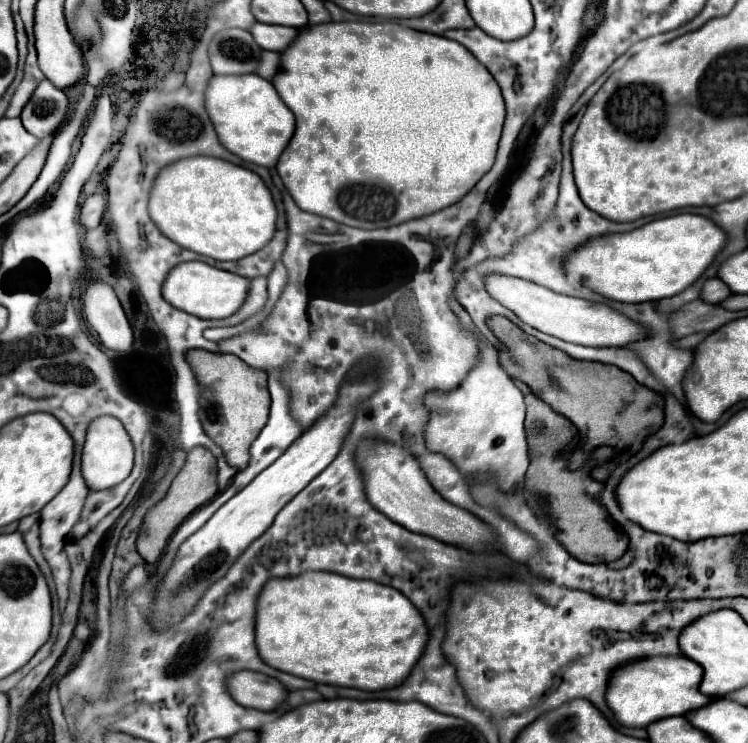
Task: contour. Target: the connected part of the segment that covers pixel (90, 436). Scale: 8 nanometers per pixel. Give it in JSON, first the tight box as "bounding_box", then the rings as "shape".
{"bounding_box":[81,415,133,489],"shape":[[[109,415],[95,417],[87,427],[87,435],[85,435],[83,451],[81,451],[81,473],[87,487],[109,489],[121,483],[131,473],[131,467],[133,467],[133,445],[123,425]]]}

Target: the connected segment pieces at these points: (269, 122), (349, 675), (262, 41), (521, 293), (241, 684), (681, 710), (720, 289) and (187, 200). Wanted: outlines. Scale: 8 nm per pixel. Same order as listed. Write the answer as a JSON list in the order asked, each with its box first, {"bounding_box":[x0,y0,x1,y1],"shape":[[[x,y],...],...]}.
[{"bounding_box":[205,73,295,167],"shape":[[[255,73],[251,75],[213,75],[205,89],[205,109],[217,131],[221,145],[247,163],[275,167],[279,153],[295,131],[295,117],[283,105],[271,83]]]},{"bounding_box":[255,571,427,691],"shape":[[[305,571],[297,577],[273,577],[263,587],[263,593],[259,593],[255,607],[255,645],[259,657],[273,669],[315,683],[367,691],[397,687],[411,673],[427,643],[427,627],[421,613],[401,591],[375,581],[347,579],[337,573]]]},{"bounding_box":[249,23,297,53],"shape":[[[255,23],[249,33],[255,37],[255,43],[261,47],[261,49],[267,49],[267,51],[277,51],[281,53],[287,45],[295,39],[297,35],[297,29],[293,27],[281,27],[281,25],[267,25],[267,23]]]},{"bounding_box":[487,273,647,347],"shape":[[[491,273],[491,277],[487,277],[487,293],[491,293],[491,297],[495,297],[503,307],[511,309],[523,323],[569,343],[587,347],[625,347],[627,343],[643,339],[647,333],[641,325],[613,311],[605,303],[591,303],[585,299],[559,295],[549,291],[547,287],[533,285],[531,281],[523,281],[517,277]]]},{"bounding_box":[227,671,287,711],"shape":[[[237,671],[229,675],[227,691],[239,705],[259,711],[277,709],[287,695],[287,689],[277,679],[255,671]]]},{"bounding_box":[607,655,711,727],"shape":[[[683,655],[629,661],[611,673],[611,681],[607,685],[607,705],[623,727],[647,727],[663,717],[685,715],[687,711],[707,705],[711,699],[699,691],[701,679],[703,669]]]},{"bounding_box":[701,277,731,305],"shape":[[[715,277],[715,279],[707,279],[707,281],[703,283],[701,299],[703,299],[703,301],[707,301],[707,303],[717,305],[717,303],[725,301],[729,295],[731,295],[729,287],[727,287],[727,285],[723,285],[723,281],[721,281],[721,279],[717,279],[717,277]]]},{"bounding_box":[147,155,277,261],"shape":[[[203,155],[163,167],[153,181],[147,211],[167,239],[217,261],[235,261],[259,251],[271,241],[277,221],[273,197],[257,173]]]}]

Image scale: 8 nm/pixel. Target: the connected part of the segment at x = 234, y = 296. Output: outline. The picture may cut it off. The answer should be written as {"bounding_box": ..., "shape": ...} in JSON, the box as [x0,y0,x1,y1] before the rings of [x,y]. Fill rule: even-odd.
{"bounding_box":[163,261,249,319],"shape":[[[189,261],[189,263],[179,263],[171,273],[167,273],[163,281],[163,297],[167,303],[175,305],[175,309],[183,309],[185,313],[191,313],[199,319],[223,319],[233,315],[245,301],[249,289],[249,279],[221,271],[215,267],[209,267],[203,261]]]}

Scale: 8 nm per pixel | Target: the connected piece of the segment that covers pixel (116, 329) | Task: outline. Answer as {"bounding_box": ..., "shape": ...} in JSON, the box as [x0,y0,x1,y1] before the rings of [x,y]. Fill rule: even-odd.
{"bounding_box":[81,281,133,353],"shape":[[[89,281],[81,297],[81,313],[85,323],[99,335],[103,347],[129,353],[133,347],[133,331],[121,309],[115,291],[103,281]]]}

